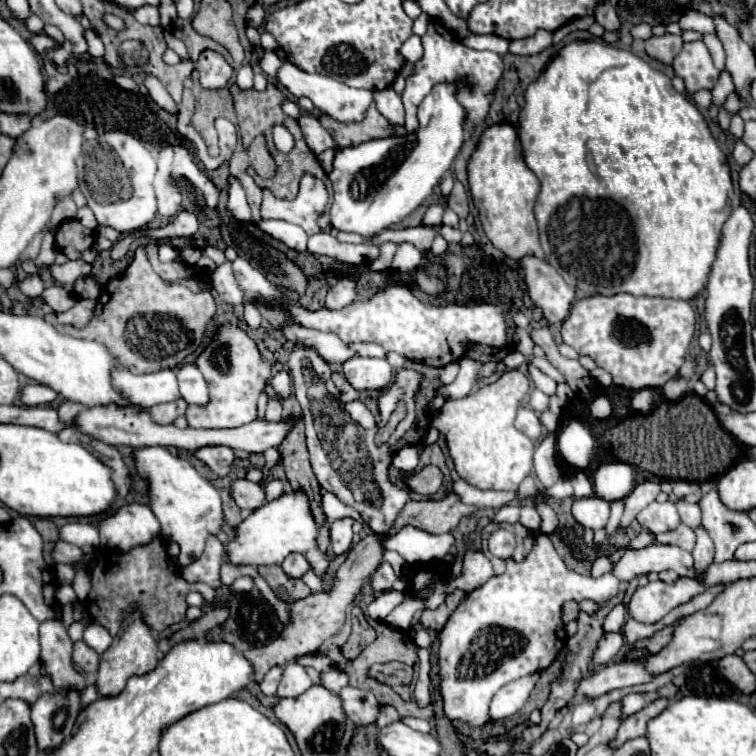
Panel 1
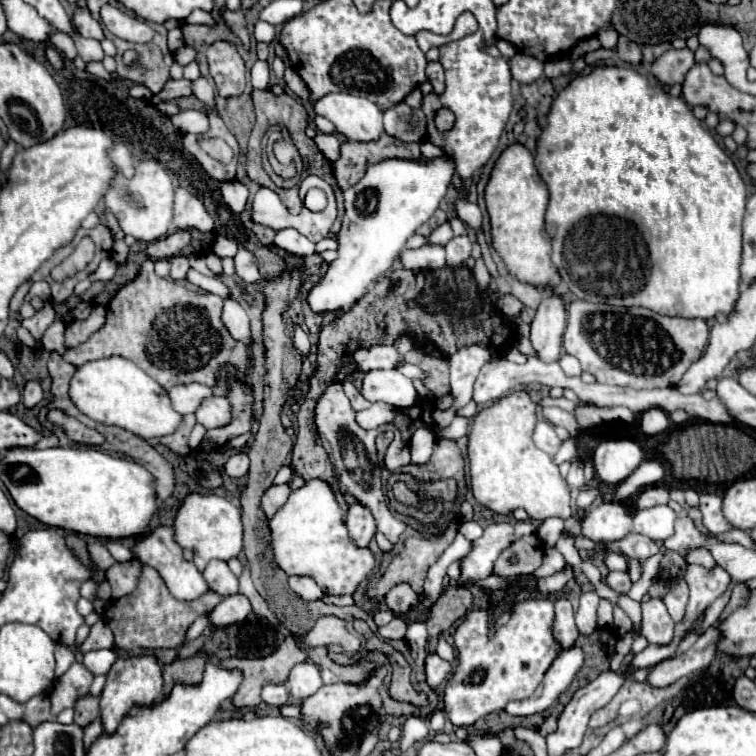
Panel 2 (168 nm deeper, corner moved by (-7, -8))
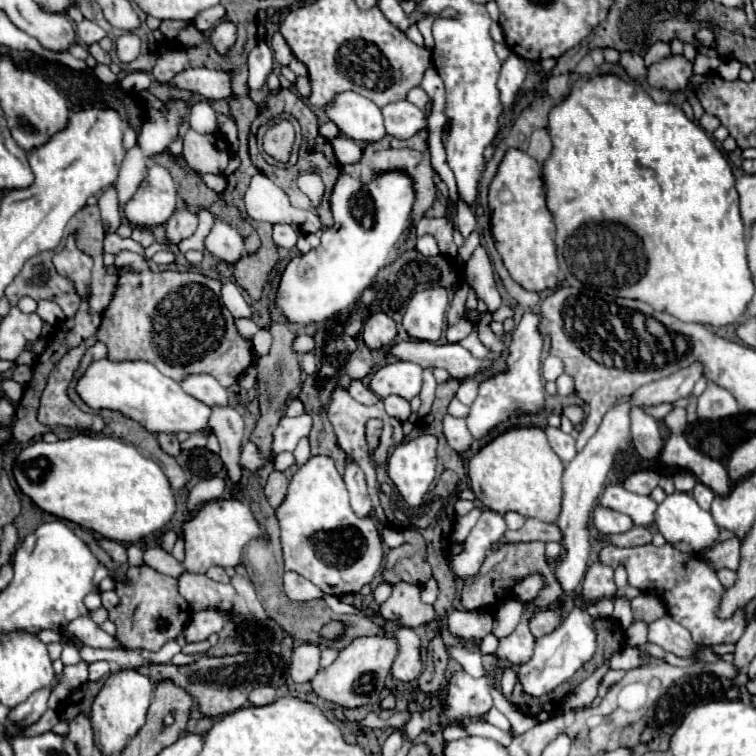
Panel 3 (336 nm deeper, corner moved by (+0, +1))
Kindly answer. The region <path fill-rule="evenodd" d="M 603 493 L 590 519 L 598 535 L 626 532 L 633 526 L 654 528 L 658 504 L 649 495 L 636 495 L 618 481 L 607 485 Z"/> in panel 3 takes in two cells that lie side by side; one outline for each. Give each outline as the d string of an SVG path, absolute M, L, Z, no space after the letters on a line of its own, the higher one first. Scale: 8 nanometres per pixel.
M616 481L614 485L607 485L604 494L600 498L599 503L605 508L612 508L621 514L625 514L631 518L635 526L643 526L645 528L654 528L656 509L658 504L649 495L636 495L634 492L630 492L624 488L623 484Z
M598 503L591 513L591 526L598 528L598 535L618 534L630 530L635 524L631 518L612 508L605 508Z

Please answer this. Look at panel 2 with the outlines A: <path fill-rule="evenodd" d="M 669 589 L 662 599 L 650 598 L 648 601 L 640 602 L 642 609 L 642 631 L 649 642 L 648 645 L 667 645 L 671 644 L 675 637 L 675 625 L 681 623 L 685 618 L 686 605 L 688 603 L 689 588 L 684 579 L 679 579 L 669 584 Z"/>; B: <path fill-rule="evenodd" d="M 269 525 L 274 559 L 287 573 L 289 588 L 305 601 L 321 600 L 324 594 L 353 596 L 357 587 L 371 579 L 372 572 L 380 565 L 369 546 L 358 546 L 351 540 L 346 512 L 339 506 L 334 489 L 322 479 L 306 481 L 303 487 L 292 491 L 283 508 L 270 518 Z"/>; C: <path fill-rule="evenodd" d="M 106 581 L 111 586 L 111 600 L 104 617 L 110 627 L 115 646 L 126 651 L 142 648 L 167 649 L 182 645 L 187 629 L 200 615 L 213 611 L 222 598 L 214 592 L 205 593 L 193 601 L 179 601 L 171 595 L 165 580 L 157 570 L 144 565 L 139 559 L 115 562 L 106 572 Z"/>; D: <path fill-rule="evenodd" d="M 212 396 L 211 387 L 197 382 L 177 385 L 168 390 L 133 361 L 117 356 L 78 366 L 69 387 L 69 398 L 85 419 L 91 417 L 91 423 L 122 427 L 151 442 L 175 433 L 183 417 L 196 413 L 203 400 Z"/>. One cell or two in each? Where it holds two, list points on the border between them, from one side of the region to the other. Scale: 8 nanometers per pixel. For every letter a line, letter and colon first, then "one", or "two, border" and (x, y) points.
A: two, border (662, 599), (662, 603), (675, 624)
B: two, border (288, 576), (310, 576), (322, 590), (323, 594)
C: two, border (144, 565), (139, 573), (135, 588), (128, 594), (111, 600)
D: two, border (168, 390), (167, 392), (173, 407), (184, 415)

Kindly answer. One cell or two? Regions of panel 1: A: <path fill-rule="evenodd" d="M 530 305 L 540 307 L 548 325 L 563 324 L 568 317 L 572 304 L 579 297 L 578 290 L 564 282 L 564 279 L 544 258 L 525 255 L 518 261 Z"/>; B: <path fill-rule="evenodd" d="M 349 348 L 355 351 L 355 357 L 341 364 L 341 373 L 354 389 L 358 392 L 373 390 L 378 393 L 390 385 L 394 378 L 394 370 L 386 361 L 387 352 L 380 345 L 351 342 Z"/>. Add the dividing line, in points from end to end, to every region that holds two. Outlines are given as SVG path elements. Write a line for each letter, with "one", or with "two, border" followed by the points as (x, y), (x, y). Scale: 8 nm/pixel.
A: one
B: two, border (355, 356), (370, 357), (384, 358)

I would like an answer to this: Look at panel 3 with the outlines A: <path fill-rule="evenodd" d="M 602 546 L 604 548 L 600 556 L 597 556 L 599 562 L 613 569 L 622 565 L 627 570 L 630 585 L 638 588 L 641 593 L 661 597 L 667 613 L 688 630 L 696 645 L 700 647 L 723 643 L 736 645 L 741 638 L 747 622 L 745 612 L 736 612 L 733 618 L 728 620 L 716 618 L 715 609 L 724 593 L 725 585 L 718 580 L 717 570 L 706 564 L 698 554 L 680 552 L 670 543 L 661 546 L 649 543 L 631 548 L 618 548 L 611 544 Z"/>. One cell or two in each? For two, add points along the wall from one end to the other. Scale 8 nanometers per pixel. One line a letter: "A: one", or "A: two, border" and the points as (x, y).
A: one

